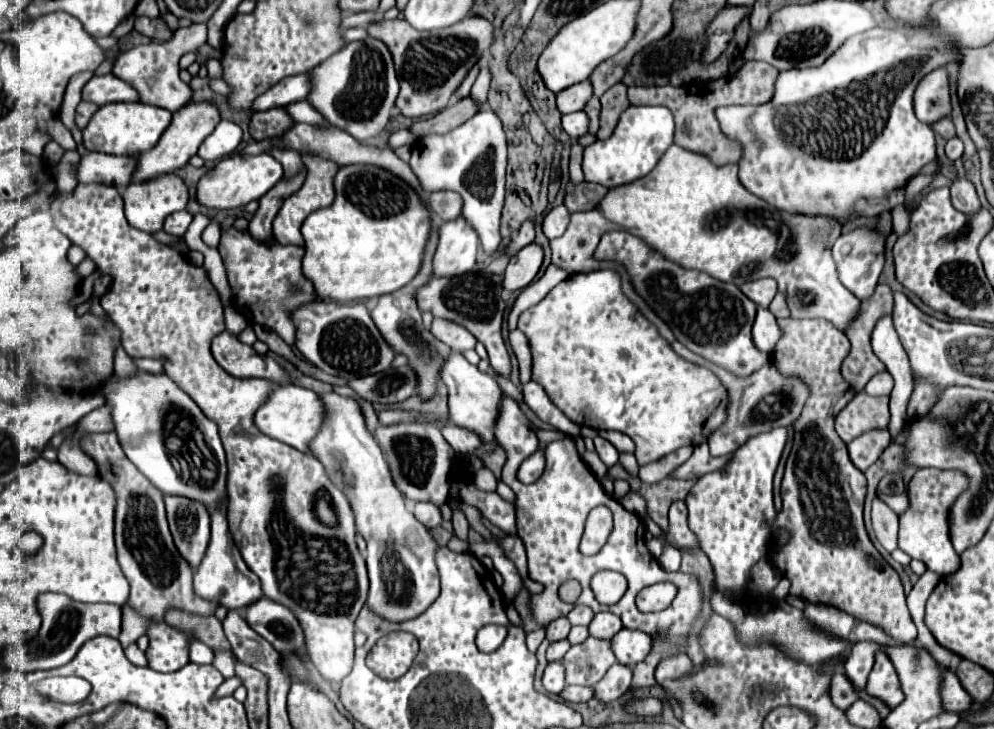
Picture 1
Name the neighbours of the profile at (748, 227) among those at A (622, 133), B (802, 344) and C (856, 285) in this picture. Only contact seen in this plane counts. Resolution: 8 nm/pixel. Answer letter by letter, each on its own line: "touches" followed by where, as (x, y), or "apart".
A: touches (645, 174)
B: touches (810, 318)
C: touches (838, 276)

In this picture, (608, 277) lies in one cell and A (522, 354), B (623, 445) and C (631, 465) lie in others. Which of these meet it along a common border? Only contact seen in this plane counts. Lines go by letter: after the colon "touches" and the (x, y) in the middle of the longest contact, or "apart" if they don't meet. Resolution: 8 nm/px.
A: touches (530, 350)
B: touches (624, 434)
C: touches (636, 460)

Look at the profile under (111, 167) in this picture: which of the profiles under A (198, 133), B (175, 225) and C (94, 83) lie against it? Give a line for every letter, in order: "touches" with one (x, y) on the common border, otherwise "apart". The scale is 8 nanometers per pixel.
A: touches (134, 169)
B: apart
C: apart

